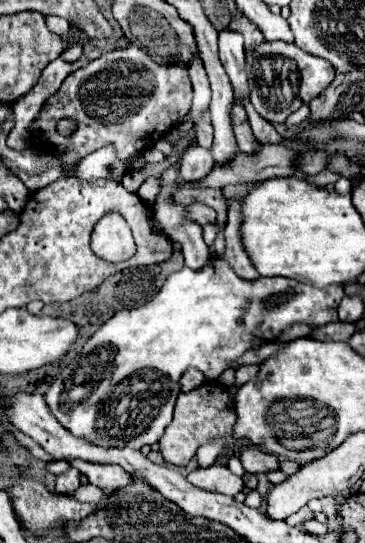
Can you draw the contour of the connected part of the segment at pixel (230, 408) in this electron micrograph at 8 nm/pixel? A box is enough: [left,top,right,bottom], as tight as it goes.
[160,380,248,466]

